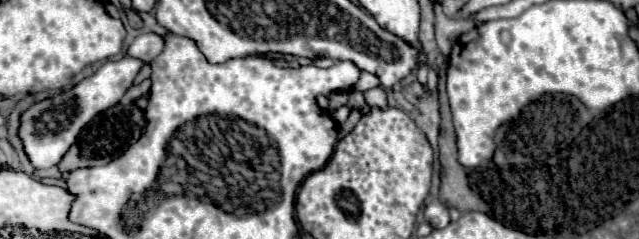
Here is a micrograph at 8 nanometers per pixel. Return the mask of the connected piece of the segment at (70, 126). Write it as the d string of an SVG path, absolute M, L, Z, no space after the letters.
M123 57L119 61L105 61L97 73L91 77L85 77L69 91L61 91L53 97L47 97L43 101L33 103L19 121L19 139L23 143L23 149L35 169L49 169L57 165L67 149L77 139L79 131L99 113L111 109L119 103L123 93L133 85L133 79L137 71L143 67L143 61L135 61L133 57Z

